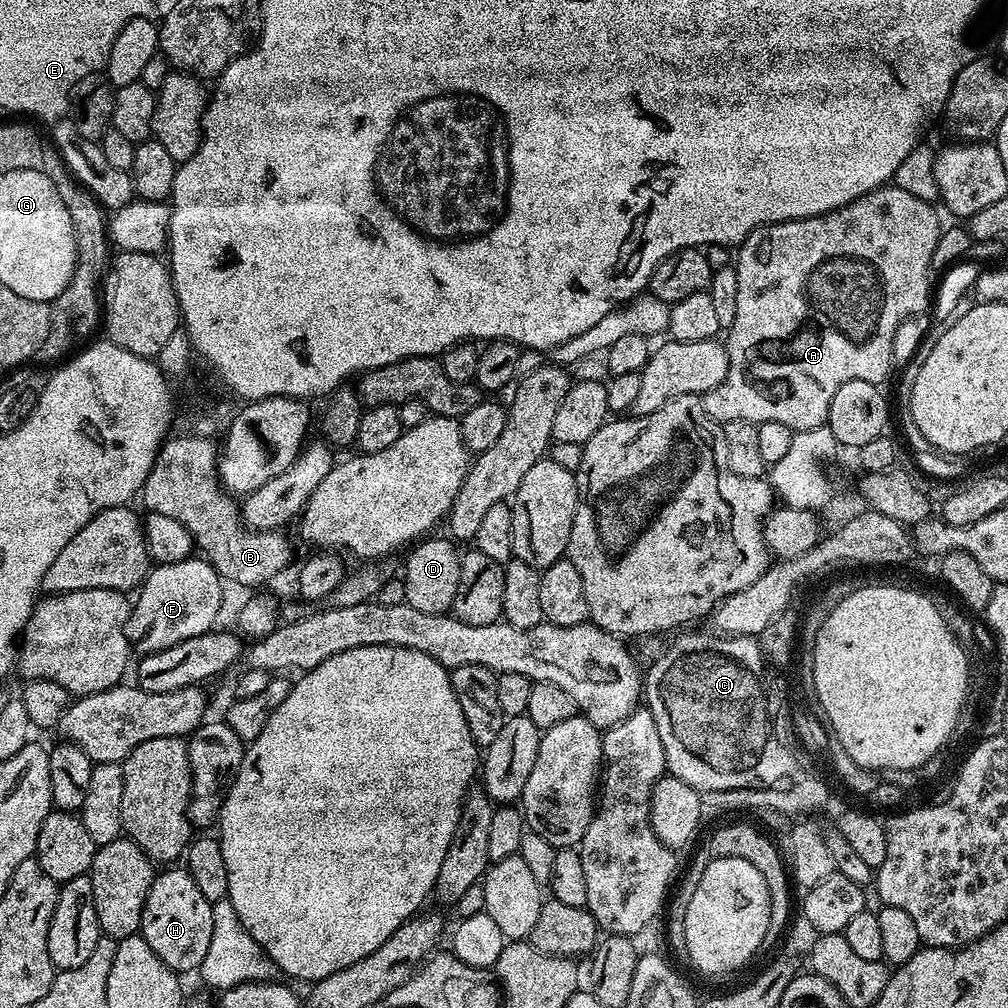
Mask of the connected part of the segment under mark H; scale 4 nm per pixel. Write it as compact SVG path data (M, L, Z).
M180 866L169 867L172 868L169 872L161 871L153 880L150 894L146 894L139 935L173 972L195 973L202 958L206 958L206 950L210 950L210 934L214 934L213 904L198 890L191 874L183 867L176 867Z

